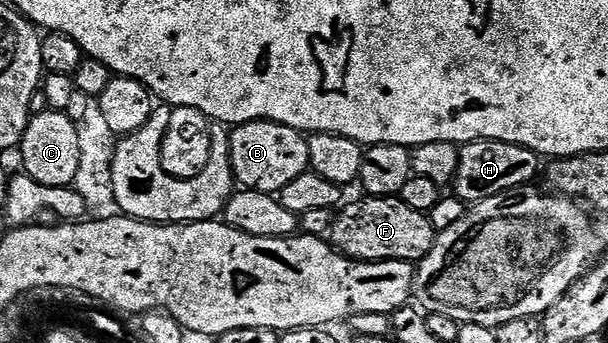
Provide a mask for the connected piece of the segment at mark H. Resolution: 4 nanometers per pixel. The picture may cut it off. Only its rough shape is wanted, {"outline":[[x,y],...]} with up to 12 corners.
{"outline":[[480,139],[459,152],[454,198],[474,205],[536,182],[541,157]]}

